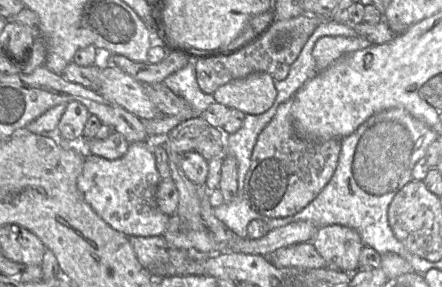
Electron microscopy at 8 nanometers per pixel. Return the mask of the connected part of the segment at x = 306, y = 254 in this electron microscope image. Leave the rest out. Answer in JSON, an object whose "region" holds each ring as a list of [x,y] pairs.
{"region":[[[312,242],[282,247],[263,256],[277,268],[329,268],[324,258],[315,249]]]}

